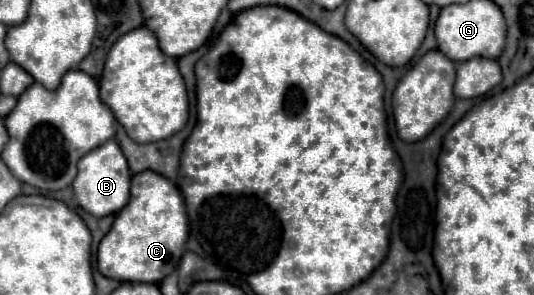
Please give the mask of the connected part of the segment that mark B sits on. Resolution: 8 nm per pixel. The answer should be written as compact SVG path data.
M109 139L109 143L89 151L77 165L77 177L73 179L73 191L77 203L95 217L105 217L111 213L117 213L125 203L129 201L129 179L131 171L127 167L125 155L121 153L115 139Z

